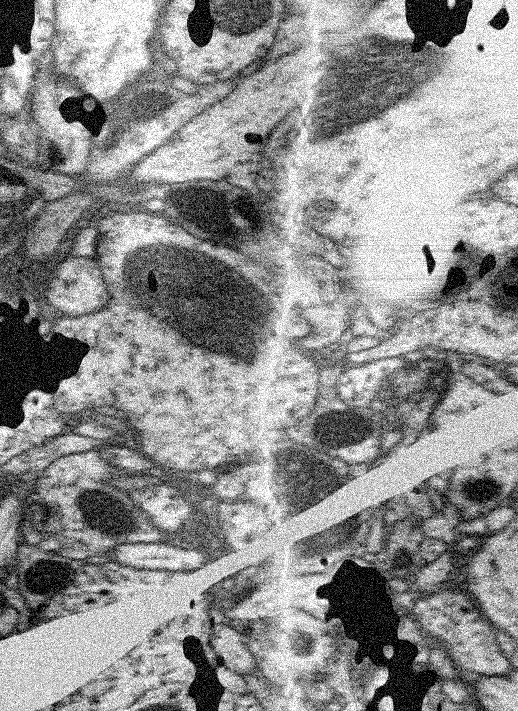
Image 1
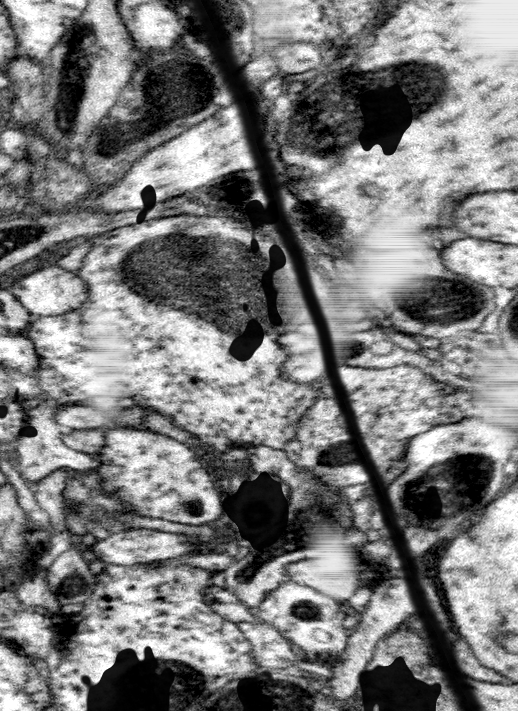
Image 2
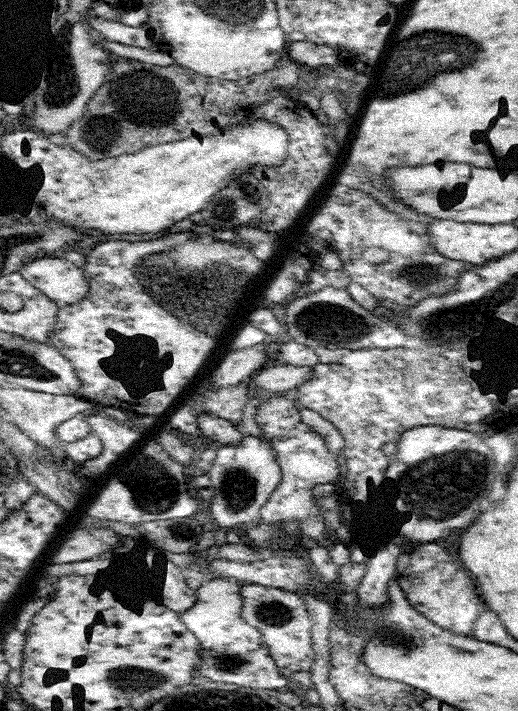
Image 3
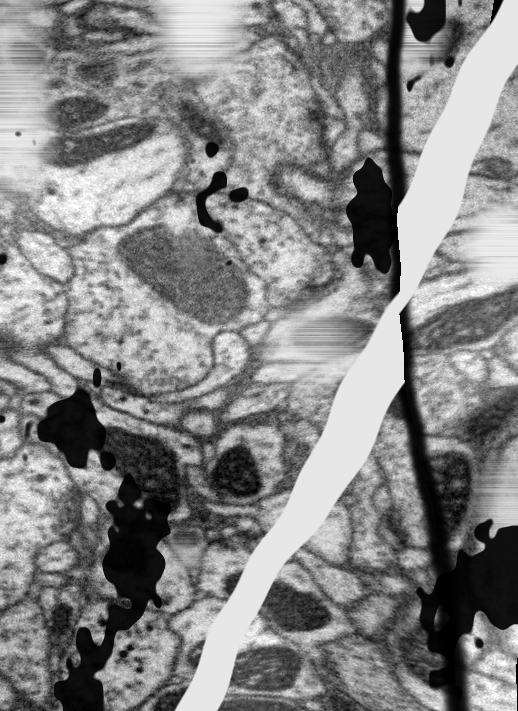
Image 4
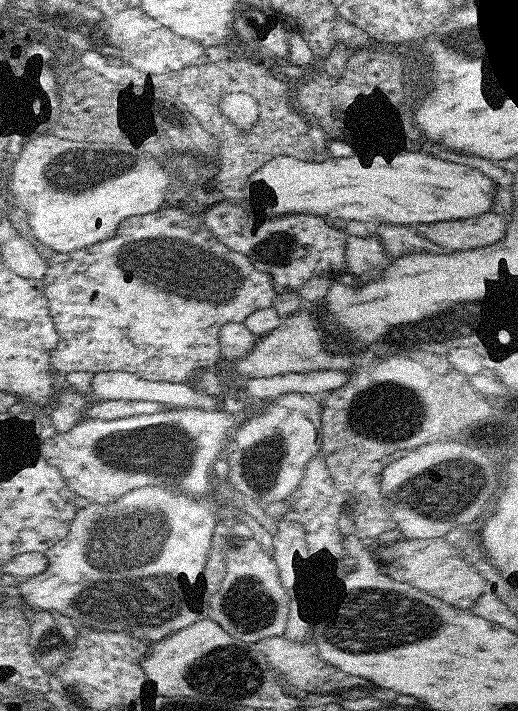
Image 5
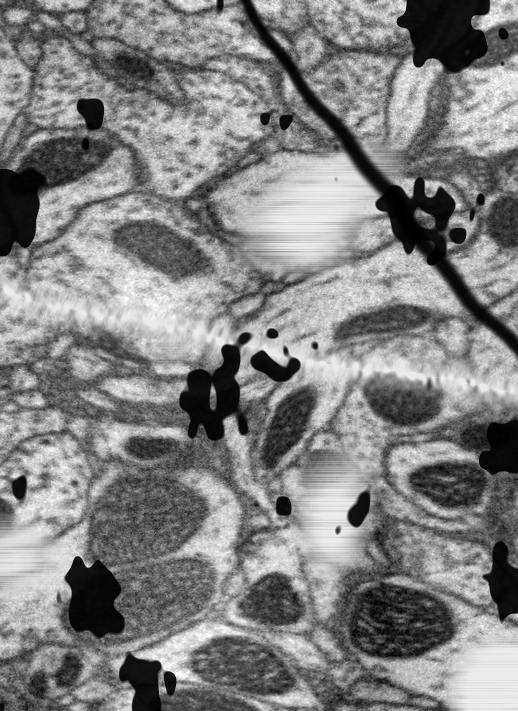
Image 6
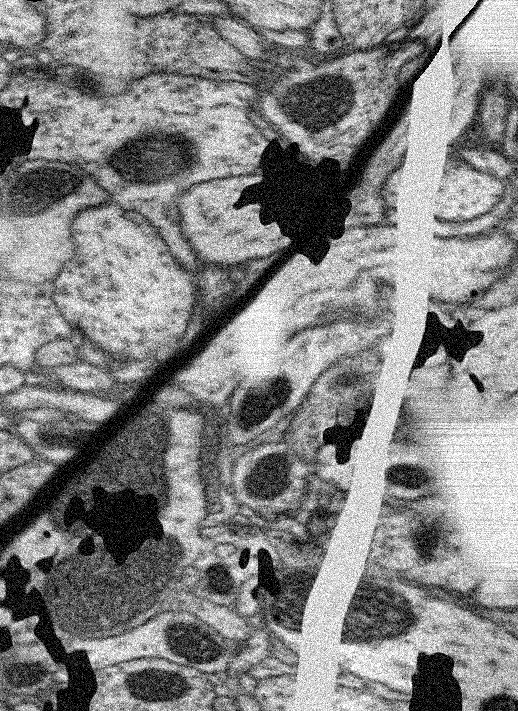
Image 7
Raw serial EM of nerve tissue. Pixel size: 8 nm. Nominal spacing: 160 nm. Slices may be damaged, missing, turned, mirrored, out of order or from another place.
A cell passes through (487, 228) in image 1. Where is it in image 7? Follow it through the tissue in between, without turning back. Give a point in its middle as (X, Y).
(458, 192)

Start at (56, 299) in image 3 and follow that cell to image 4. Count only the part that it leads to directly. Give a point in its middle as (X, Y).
(52, 260)

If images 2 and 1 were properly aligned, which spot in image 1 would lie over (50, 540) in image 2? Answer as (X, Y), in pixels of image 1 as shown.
(28, 545)

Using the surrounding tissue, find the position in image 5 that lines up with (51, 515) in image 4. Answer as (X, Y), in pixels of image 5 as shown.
(42, 528)

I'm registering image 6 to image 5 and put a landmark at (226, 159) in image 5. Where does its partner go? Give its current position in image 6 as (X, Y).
(229, 151)

